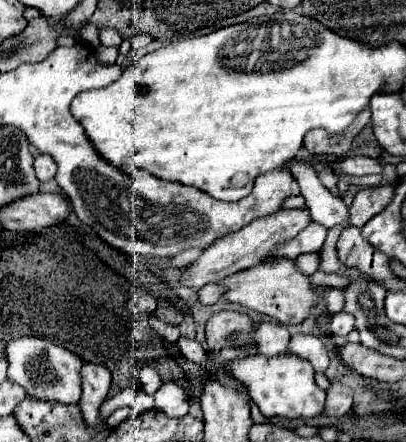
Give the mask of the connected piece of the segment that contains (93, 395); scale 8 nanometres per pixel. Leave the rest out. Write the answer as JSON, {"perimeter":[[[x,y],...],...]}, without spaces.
{"perimeter":[[[83,362],[81,380],[83,380],[83,396],[79,404],[83,410],[83,418],[93,426],[93,424],[99,424],[99,406],[107,398],[111,374],[99,364]]]}

